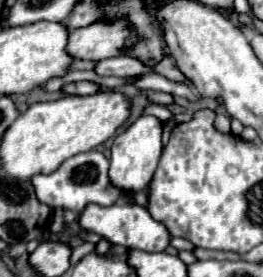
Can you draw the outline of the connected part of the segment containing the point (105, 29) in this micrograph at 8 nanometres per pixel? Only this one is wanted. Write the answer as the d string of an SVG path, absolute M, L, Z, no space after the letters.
M123 21L93 23L83 29L75 29L67 41L67 55L73 59L101 61L107 57L123 55L123 43L129 37L129 27Z

